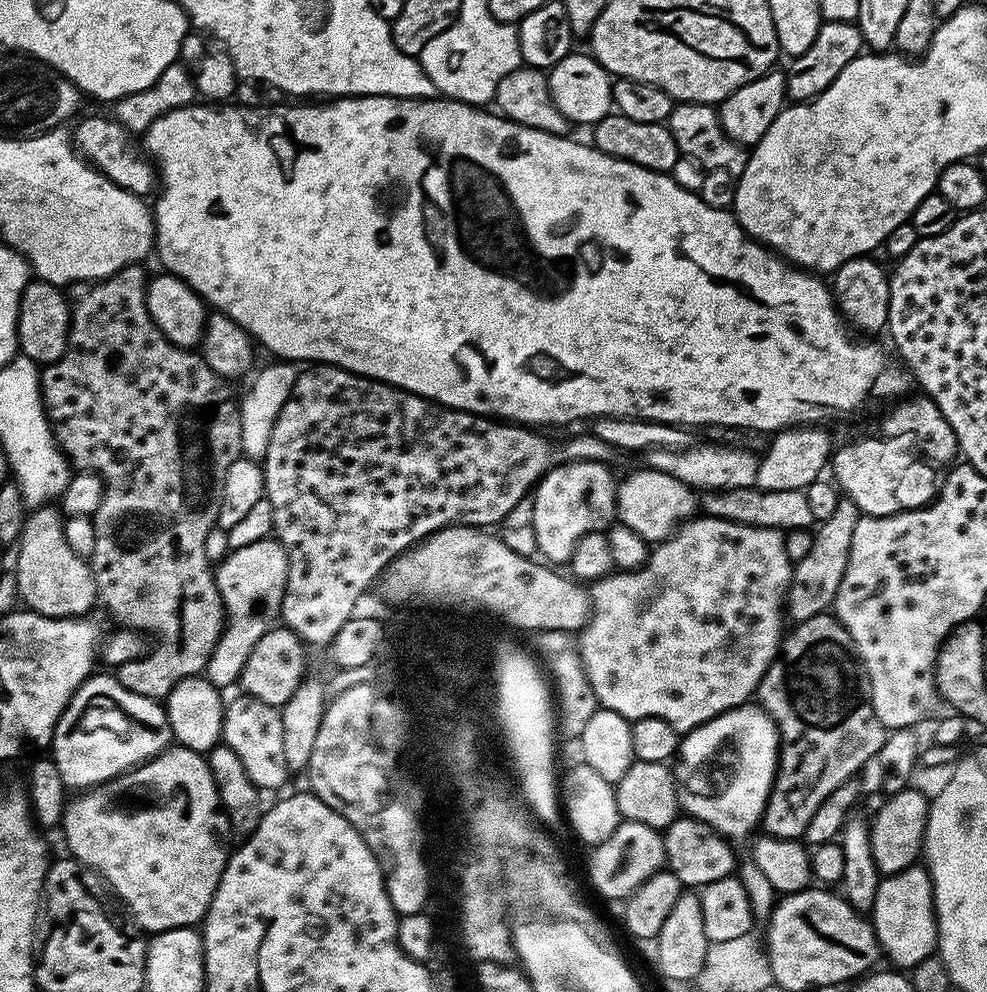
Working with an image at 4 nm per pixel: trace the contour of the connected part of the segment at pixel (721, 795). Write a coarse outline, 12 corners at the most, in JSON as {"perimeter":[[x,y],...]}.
{"perimeter":[[756,702],[683,733],[681,809],[729,842],[761,827],[780,731]]}

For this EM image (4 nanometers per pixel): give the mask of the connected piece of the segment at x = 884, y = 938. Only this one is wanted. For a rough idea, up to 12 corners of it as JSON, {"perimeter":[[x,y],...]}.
{"perimeter":[[927,867],[885,876],[870,913],[881,953],[911,970],[938,948]]}

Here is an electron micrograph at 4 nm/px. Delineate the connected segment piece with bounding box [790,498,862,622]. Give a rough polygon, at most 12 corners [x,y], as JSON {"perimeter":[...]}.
{"perimeter":[[842,498],[795,561],[790,616],[835,605],[862,513]]}

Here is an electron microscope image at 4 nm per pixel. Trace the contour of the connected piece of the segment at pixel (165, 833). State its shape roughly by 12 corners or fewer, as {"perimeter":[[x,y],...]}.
{"perimeter":[[201,753],[64,805],[71,859],[145,933],[199,925],[230,848]]}

